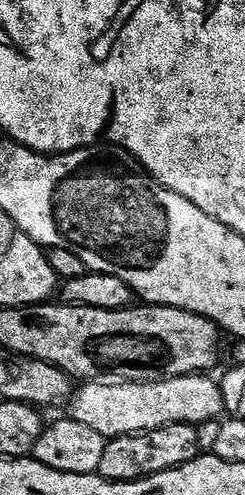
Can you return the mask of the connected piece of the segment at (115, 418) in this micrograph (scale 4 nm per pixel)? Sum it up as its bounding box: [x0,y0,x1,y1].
[66,373,225,440]

